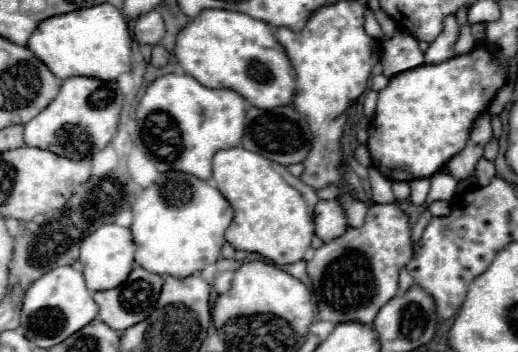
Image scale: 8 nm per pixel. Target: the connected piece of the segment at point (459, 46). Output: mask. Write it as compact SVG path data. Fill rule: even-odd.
M464 24L462 32L460 32L460 38L456 42L456 54L458 56L470 54L472 48L474 48L474 40L472 40L472 34L470 34L470 24Z

